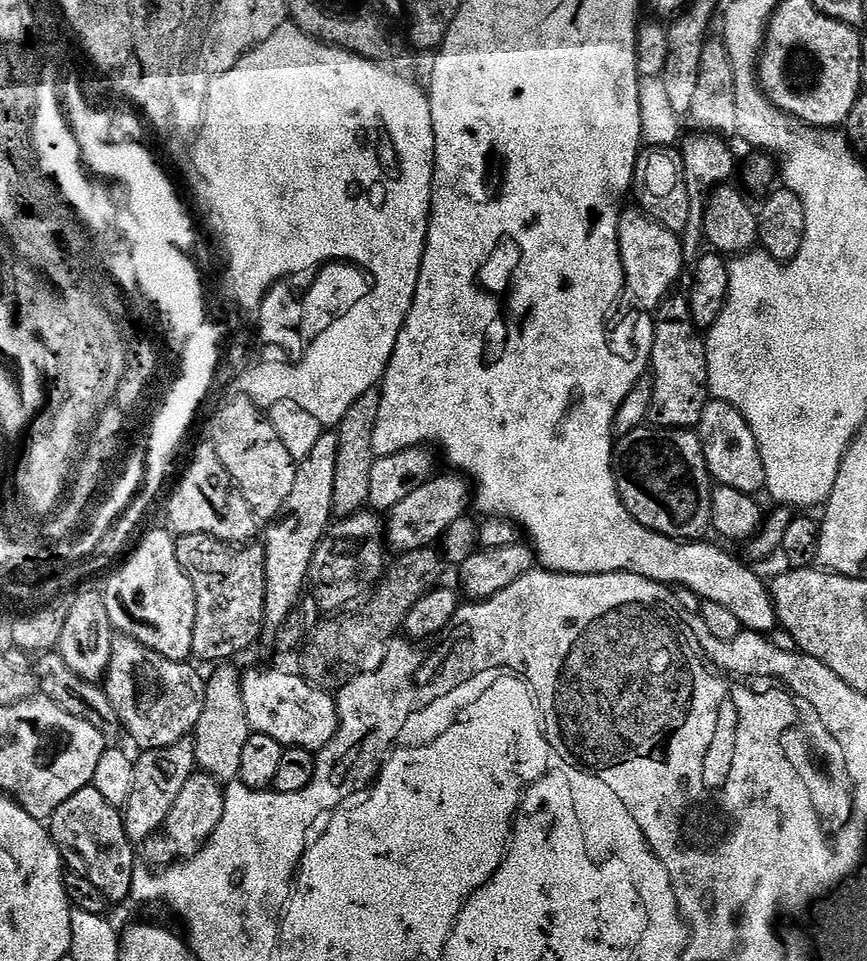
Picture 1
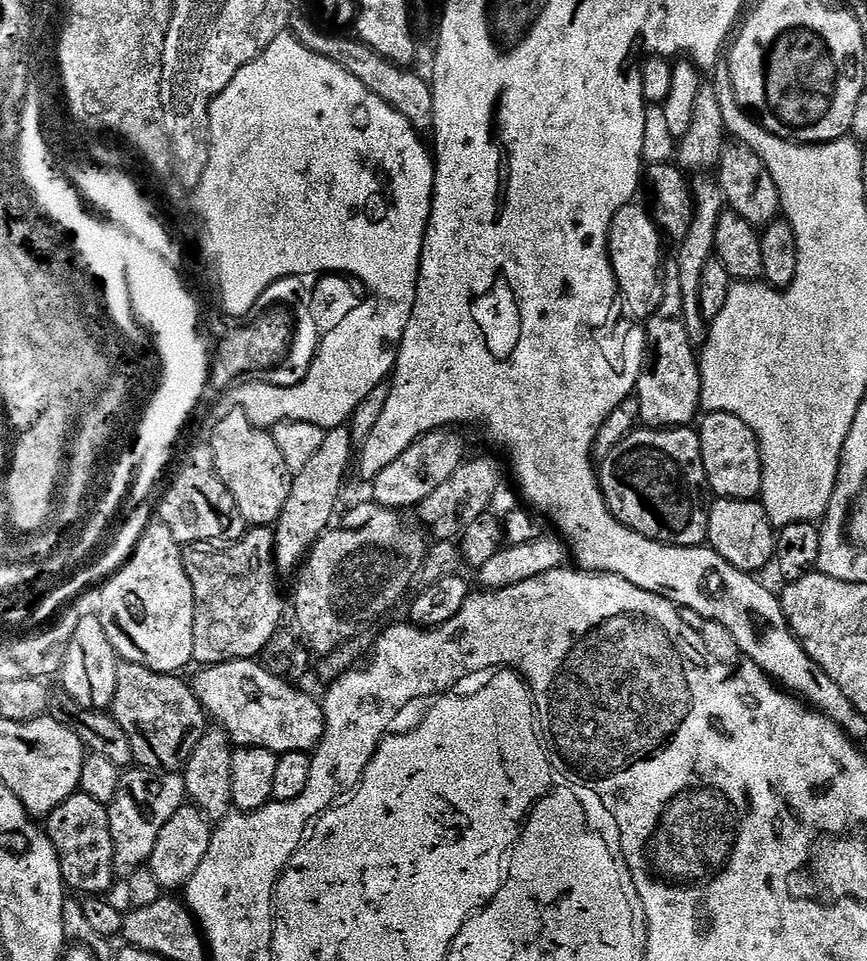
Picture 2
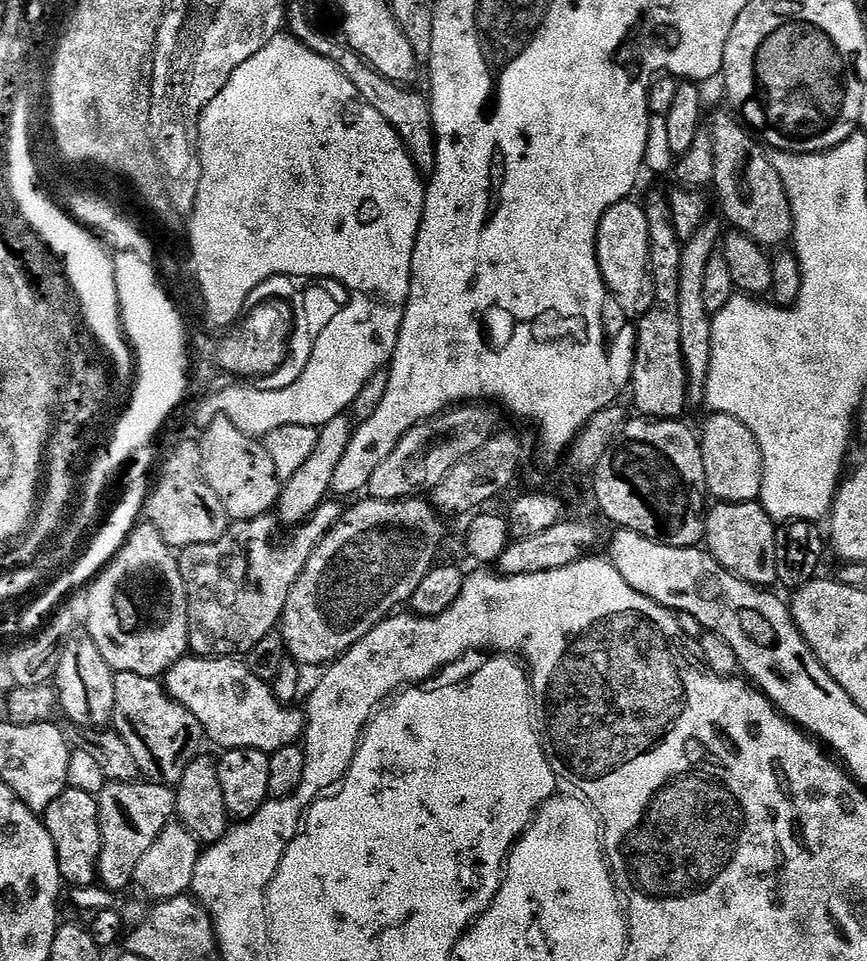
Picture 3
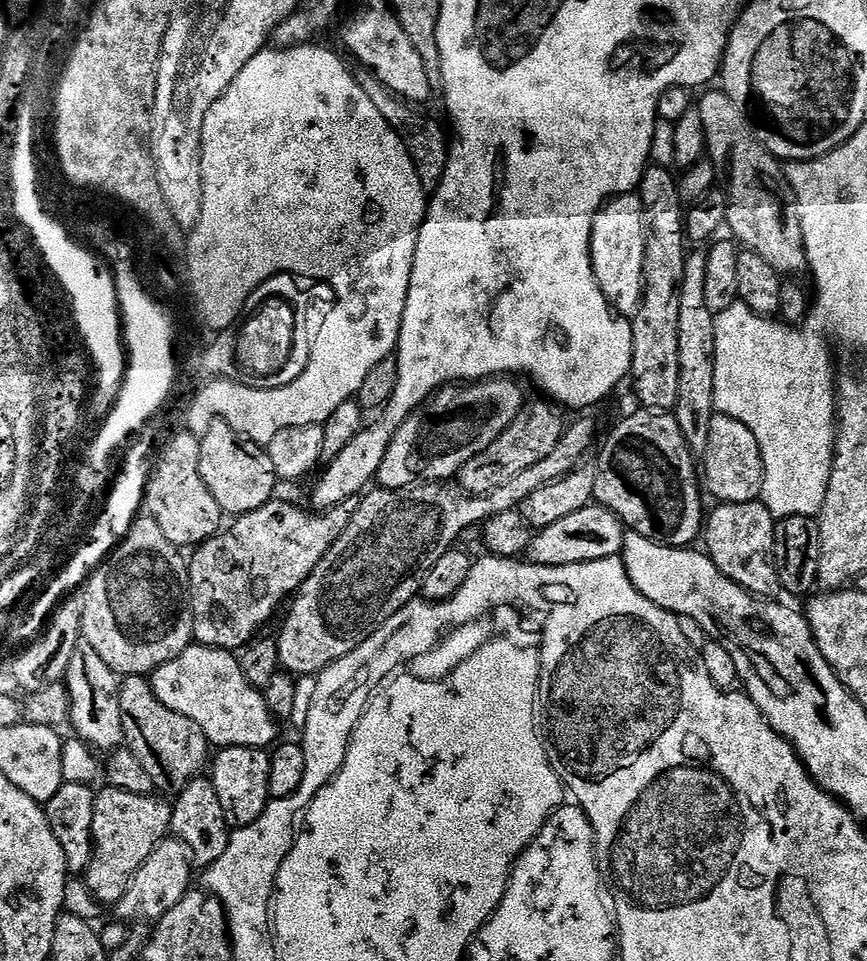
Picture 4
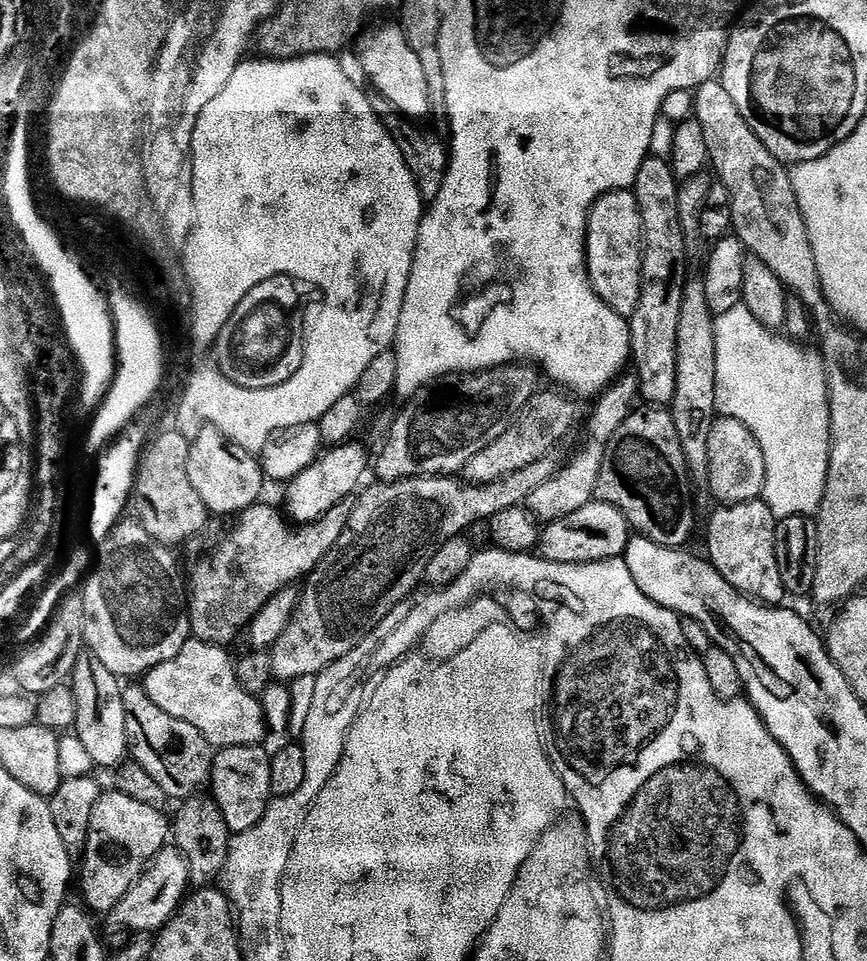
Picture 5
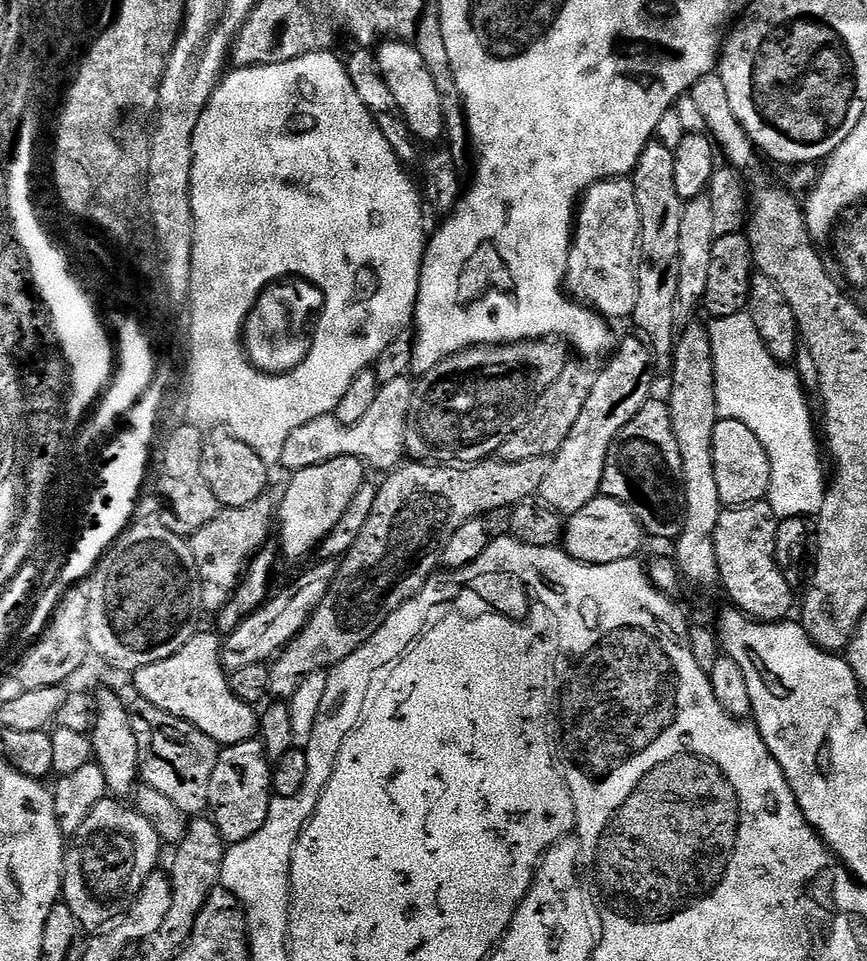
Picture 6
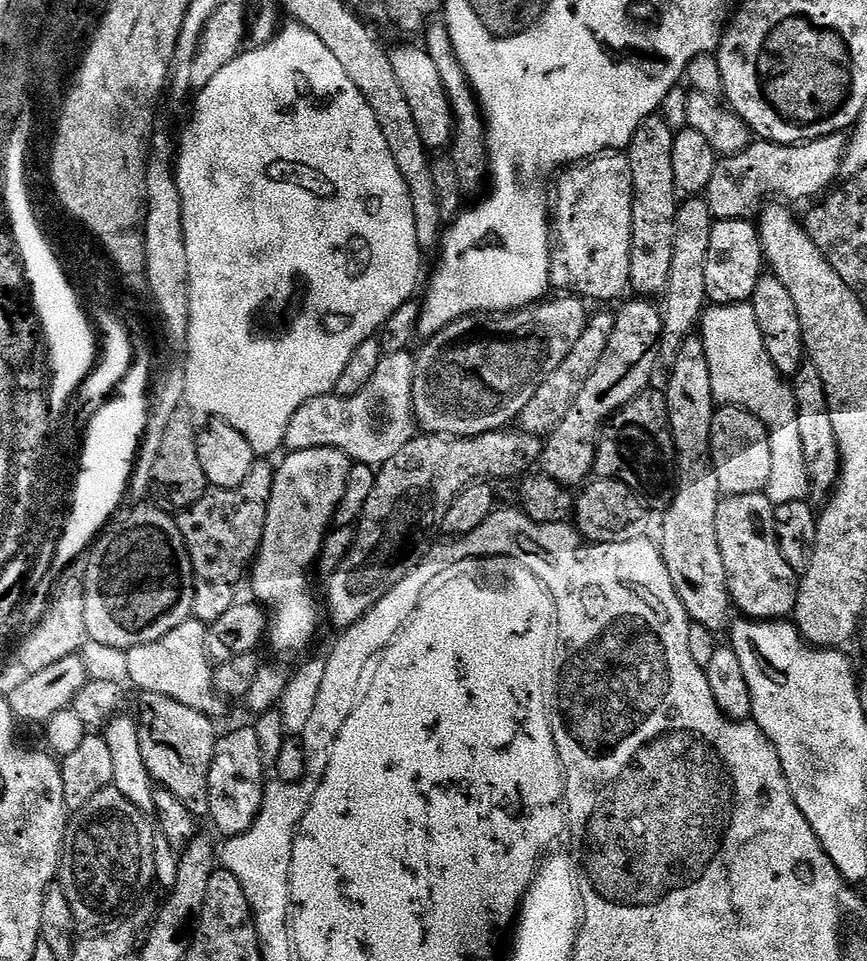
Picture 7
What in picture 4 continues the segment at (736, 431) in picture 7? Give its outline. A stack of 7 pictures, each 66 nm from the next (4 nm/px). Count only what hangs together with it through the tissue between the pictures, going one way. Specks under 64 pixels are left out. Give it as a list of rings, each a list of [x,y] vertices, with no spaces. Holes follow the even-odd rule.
[[[713,415],[710,442],[706,442],[706,450],[702,454],[702,484],[707,495],[712,495],[713,501],[721,504],[761,499],[764,490],[762,450],[758,450],[758,438],[754,438],[754,434],[750,434],[742,422],[729,416]]]

